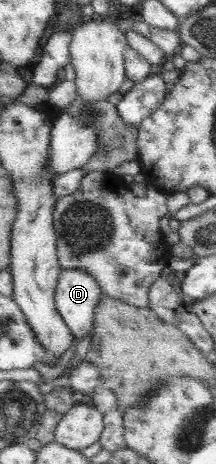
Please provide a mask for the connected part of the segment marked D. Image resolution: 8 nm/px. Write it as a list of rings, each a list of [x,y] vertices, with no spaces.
[[[80,268],[62,271],[56,290],[56,305],[76,341],[83,340],[94,329],[96,308],[103,295],[104,289],[95,276]]]

